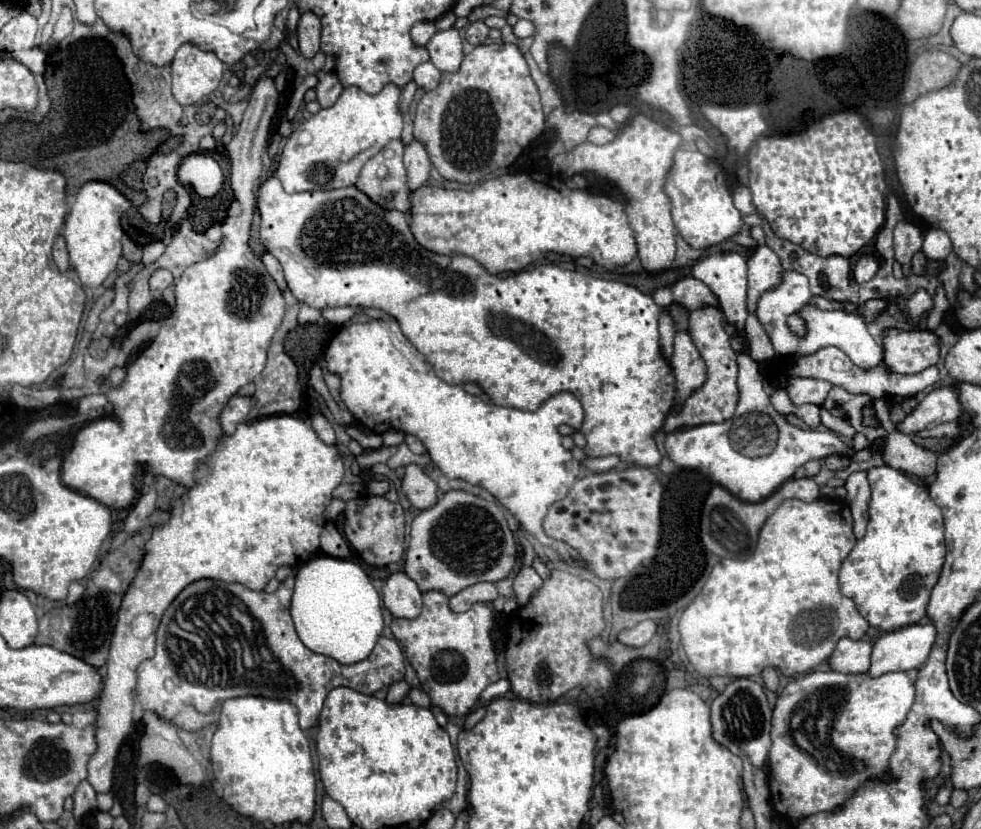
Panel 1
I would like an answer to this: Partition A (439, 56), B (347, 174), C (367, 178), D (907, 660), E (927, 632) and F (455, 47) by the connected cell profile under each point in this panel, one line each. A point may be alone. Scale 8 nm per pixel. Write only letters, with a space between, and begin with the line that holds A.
A F
B
C
D E

